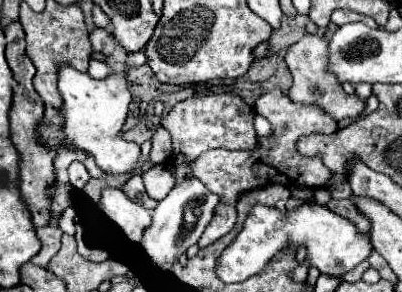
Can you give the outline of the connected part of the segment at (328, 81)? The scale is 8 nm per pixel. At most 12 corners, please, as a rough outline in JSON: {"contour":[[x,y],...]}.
{"contour":[[303,36],[285,56],[295,102],[333,118],[365,110],[329,70],[329,42]]}

